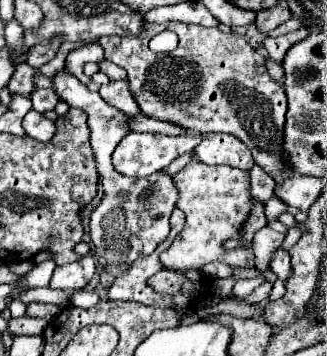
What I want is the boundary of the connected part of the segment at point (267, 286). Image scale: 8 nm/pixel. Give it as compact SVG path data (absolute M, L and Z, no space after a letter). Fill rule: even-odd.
M264 282L264 284L260 284L258 288L254 288L252 294L248 294L248 296L244 296L244 298L238 298L238 296L234 296L234 294L230 294L230 298L242 300L242 302L246 302L246 304L260 304L260 302L268 300L270 290L272 290L272 284L270 284L270 282Z

